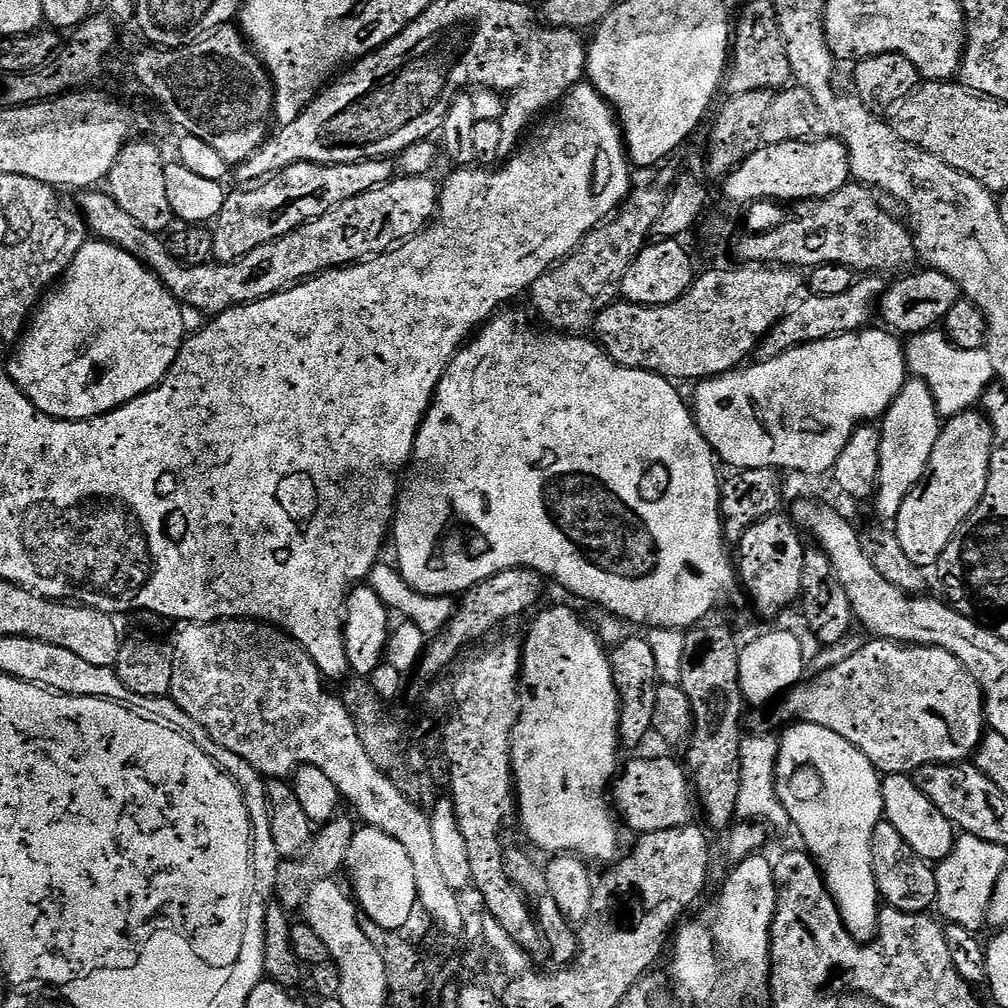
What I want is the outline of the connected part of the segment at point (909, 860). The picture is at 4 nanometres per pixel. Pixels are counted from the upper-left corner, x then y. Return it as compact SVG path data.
M881 822L874 832L872 869L881 901L887 907L919 916L931 913L937 907L938 882L935 867L918 855L914 846L910 846L910 842L906 842L906 838L902 838L902 834L898 834L898 830L894 830L890 823Z

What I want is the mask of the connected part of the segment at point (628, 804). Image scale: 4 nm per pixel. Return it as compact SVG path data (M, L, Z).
M648 756L645 760L632 760L619 769L610 788L610 800L623 827L628 827L632 834L674 830L693 823L694 789L685 765L676 760L668 756Z

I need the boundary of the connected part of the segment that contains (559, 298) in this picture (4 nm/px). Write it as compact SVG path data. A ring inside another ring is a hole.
M633 187L611 218L590 230L590 234L586 234L583 242L565 260L535 280L530 297L533 310L540 315L539 323L565 334L587 333L595 325L596 315L617 299L622 278L630 262L638 258L652 236L652 227L658 214L662 214L665 199L666 192L660 188Z

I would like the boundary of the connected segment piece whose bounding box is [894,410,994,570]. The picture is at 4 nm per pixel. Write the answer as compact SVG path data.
M983 411L960 412L943 421L928 469L914 490L910 490L894 518L898 542L902 542L902 550L906 550L910 562L925 570L931 569L931 564L932 567L939 565L946 546L950 546L956 531L986 494L993 443L992 423Z

